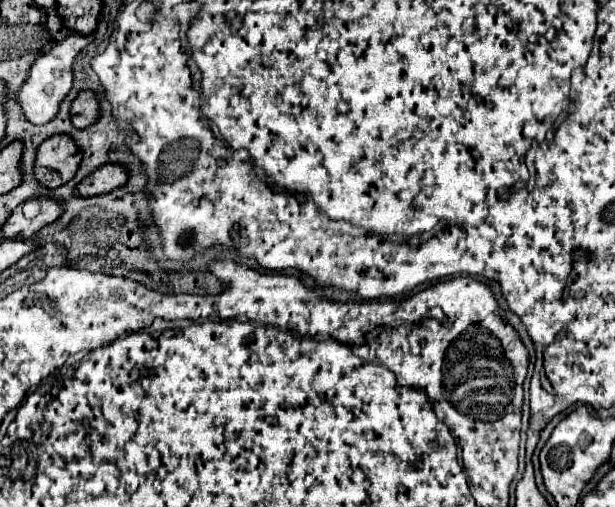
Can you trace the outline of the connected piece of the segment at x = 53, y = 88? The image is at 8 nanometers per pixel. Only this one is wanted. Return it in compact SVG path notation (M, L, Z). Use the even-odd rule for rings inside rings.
M71 34L63 42L59 42L57 46L53 46L47 54L39 56L33 62L27 80L21 84L21 88L17 92L17 102L19 102L25 118L31 124L45 124L45 122L49 122L57 114L59 102L71 90L71 82L73 82L73 70L71 70L71 66L73 66L73 60L79 54L79 50L83 50L89 42L91 42L89 36L85 38L85 36L79 36L79 34Z

